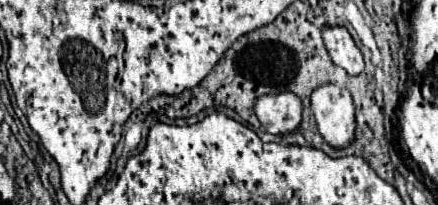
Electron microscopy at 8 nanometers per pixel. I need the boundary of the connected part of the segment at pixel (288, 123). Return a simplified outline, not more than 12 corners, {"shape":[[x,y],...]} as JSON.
{"shape":[[293,92],[261,96],[255,104],[269,134],[301,126],[303,106]]}

